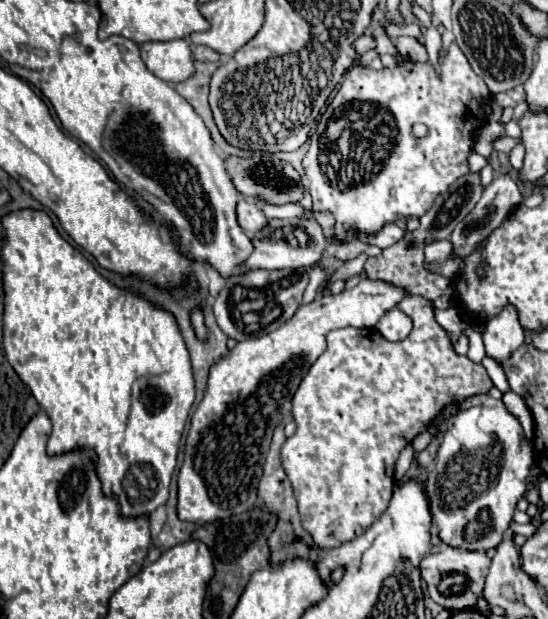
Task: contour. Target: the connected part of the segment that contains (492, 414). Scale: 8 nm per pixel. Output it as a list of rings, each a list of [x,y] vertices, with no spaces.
[[[480,394],[470,396],[458,404],[458,414],[446,420],[446,432],[442,444],[438,448],[436,464],[430,468],[424,494],[428,496],[432,508],[432,526],[438,530],[438,538],[452,548],[468,548],[476,550],[492,550],[502,542],[504,530],[510,526],[516,502],[524,496],[528,488],[528,474],[532,464],[532,448],[524,438],[524,430],[520,422],[506,410],[502,400],[494,400],[492,396]]]

